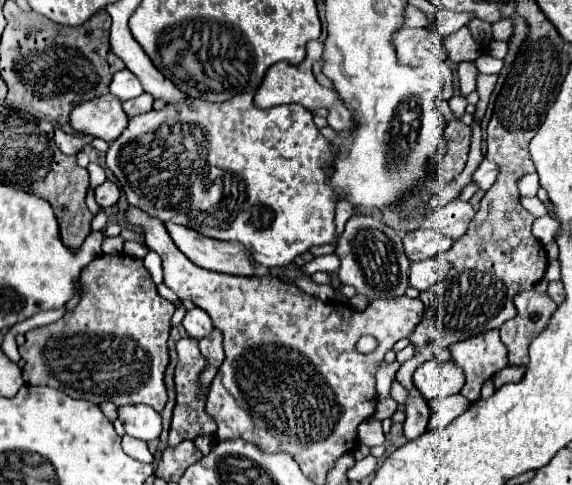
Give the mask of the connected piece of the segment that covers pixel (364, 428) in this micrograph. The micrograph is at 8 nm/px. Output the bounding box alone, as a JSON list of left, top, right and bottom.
[357,417,383,447]

